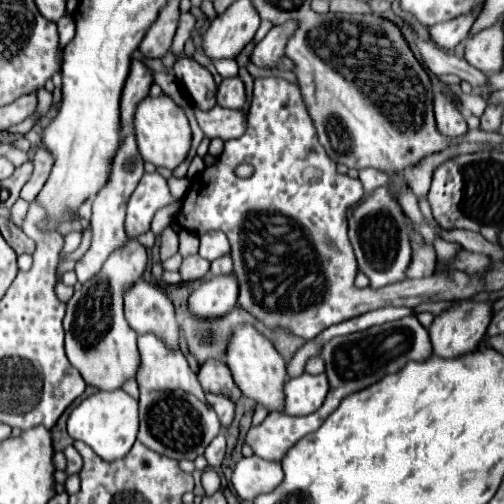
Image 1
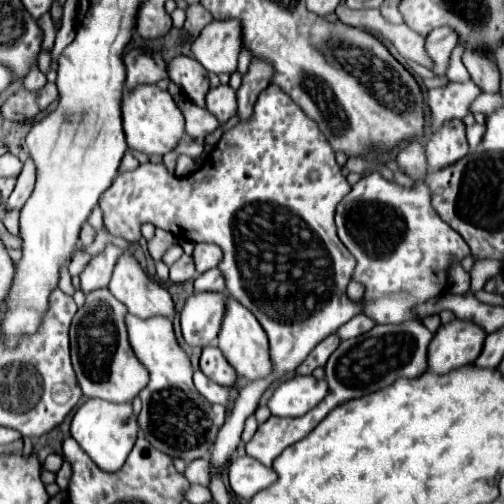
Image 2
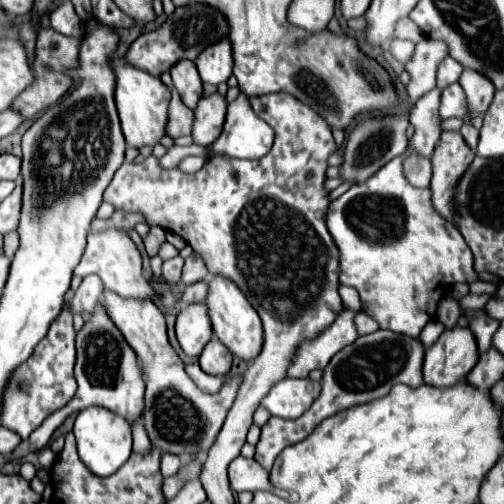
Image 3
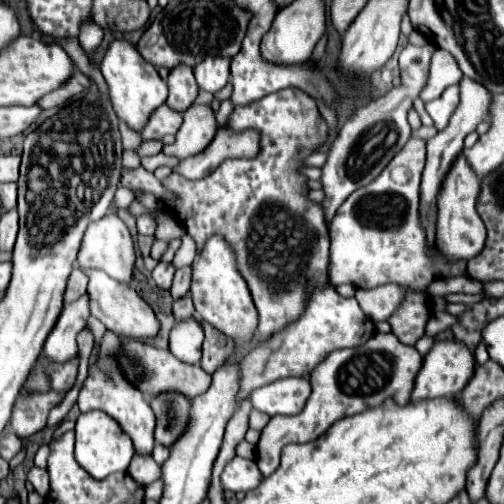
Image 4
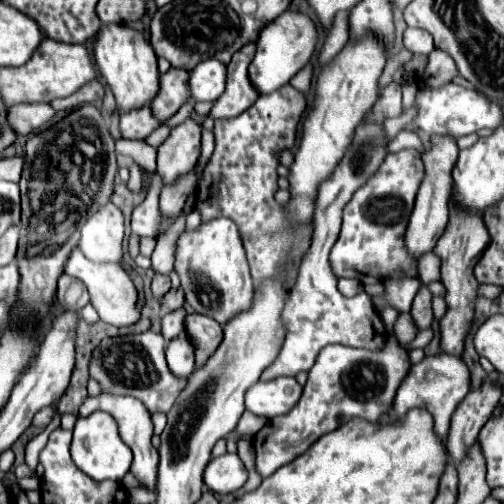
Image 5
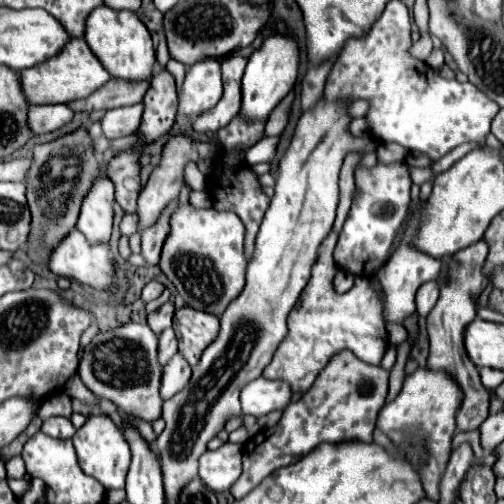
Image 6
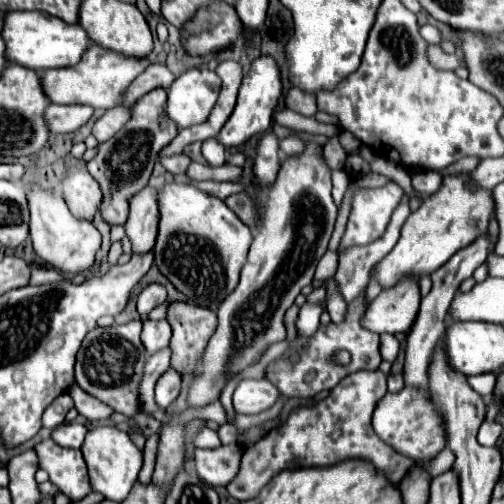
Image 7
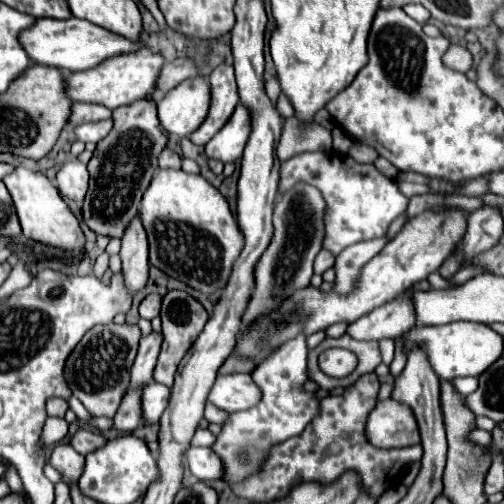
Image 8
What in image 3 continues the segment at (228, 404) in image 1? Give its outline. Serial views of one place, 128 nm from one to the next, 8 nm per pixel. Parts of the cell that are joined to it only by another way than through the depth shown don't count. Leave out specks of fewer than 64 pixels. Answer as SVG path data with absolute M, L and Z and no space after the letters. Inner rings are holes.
M186 364L186 372L188 372L188 376L194 380L194 384L196 384L202 392L208 392L208 394L216 394L216 392L222 388L222 384L224 384L222 378L206 374L198 364Z

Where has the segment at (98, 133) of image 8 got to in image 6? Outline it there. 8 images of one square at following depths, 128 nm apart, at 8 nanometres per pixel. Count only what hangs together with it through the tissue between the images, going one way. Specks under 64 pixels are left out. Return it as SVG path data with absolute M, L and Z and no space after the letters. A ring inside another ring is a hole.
M132 104L132 106L122 106L108 110L102 118L102 130L106 138L122 138L130 136L138 130L140 126L140 116L144 112L144 104Z

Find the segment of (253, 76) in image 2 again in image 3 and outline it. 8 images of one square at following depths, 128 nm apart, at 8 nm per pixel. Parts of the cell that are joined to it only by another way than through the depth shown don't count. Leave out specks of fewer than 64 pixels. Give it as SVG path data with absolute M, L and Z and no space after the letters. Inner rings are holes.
M240 92L238 98L228 104L224 130L220 138L210 146L212 150L208 156L226 154L232 158L258 160L272 148L272 140L272 128L252 112L248 96Z

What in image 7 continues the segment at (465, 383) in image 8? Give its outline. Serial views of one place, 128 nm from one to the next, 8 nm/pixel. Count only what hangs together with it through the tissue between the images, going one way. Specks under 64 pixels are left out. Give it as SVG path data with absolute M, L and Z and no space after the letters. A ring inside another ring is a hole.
M496 372L470 376L468 382L470 382L470 386L472 386L478 394L482 394L482 396L492 396L492 388L496 386Z

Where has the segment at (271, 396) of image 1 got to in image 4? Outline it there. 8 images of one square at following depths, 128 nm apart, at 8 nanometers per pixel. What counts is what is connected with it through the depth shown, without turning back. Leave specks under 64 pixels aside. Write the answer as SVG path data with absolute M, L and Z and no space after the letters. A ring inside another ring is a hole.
M220 236L208 238L202 254L192 264L192 288L190 296L194 300L196 312L202 316L204 322L212 324L216 330L224 332L224 336L240 342L250 342L258 328L258 312L254 308L250 290L242 280L236 258L228 242Z

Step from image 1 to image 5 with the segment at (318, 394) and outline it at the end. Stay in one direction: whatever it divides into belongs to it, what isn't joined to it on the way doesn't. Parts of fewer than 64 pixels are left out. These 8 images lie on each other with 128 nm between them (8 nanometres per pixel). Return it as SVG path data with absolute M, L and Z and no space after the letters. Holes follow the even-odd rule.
M276 378L270 382L256 382L246 392L246 408L268 418L288 414L300 400L302 386L296 378Z

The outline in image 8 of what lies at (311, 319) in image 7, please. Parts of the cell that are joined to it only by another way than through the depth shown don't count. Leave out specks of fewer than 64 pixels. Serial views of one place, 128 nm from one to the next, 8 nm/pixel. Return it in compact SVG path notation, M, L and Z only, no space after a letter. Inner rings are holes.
M376 238L376 240L368 240L368 242L358 242L352 244L348 248L344 248L344 252L340 252L340 256L336 256L336 280L334 280L334 292L352 292L352 288L356 288L356 280L360 278L360 268L372 260L372 256L376 256L376 252L380 252L384 248L384 244L388 244L388 238ZM296 336L296 340L288 340L288 344L280 348L280 352L272 352L272 356L268 356L268 360L264 360L264 364L260 364L260 368L252 372L254 382L262 390L260 404L246 412L232 414L222 426L222 432L212 446L212 450L224 462L226 482L240 482L250 474L258 472L272 444L280 444L286 438L298 436L306 428L306 424L318 414L318 400L314 398L314 394L302 390L302 384L308 378L306 356L306 336Z

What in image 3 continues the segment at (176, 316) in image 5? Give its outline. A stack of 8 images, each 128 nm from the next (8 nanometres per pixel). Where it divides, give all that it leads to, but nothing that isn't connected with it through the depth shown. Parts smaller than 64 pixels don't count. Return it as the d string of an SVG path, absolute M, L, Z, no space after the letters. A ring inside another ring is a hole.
M200 280L192 286L186 286L186 290L182 294L182 306L190 304L190 302L202 302L206 294L208 294L208 282L206 280Z

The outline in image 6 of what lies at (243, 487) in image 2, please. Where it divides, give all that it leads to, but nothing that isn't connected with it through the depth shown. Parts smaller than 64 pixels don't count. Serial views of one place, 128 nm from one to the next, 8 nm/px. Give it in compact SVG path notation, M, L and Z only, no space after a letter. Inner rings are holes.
M224 444L200 456L200 478L214 492L226 492L242 474L242 446Z

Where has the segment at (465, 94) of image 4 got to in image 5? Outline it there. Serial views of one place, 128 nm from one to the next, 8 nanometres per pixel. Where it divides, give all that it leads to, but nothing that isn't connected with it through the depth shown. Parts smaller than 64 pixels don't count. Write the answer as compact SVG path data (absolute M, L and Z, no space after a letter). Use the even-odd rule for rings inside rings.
M440 136L440 140L436 140L436 144L432 144L432 148L422 154L422 160L426 166L426 176L420 184L414 212L410 216L410 224L406 230L406 246L414 258L422 256L424 252L430 252L436 246L438 238L442 236L442 232L448 224L448 200L450 200L450 192L452 192L452 168L458 160L456 140L448 140L448 136Z

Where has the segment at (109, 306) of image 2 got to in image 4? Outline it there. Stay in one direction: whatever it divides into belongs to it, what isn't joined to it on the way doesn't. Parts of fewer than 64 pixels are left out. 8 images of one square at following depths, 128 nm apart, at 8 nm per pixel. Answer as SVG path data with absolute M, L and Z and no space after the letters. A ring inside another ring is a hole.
M106 330L100 340L98 360L92 366L88 366L88 376L80 388L78 408L80 408L80 412L102 410L102 412L110 414L122 426L122 430L132 438L136 452L150 454L154 448L154 414L152 414L152 408L146 402L144 394L138 388L132 388L132 384L128 384L128 380L124 380L124 374L120 372L120 366L118 366L120 350L122 350L122 340L118 338L118 334L112 334Z

